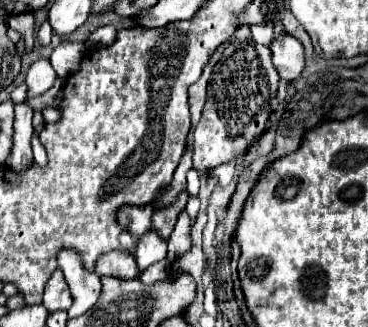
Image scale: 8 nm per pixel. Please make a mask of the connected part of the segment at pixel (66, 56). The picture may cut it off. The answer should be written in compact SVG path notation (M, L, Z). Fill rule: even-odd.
M61 42L51 54L49 60L57 75L66 80L79 68L79 62L85 54L85 44Z

